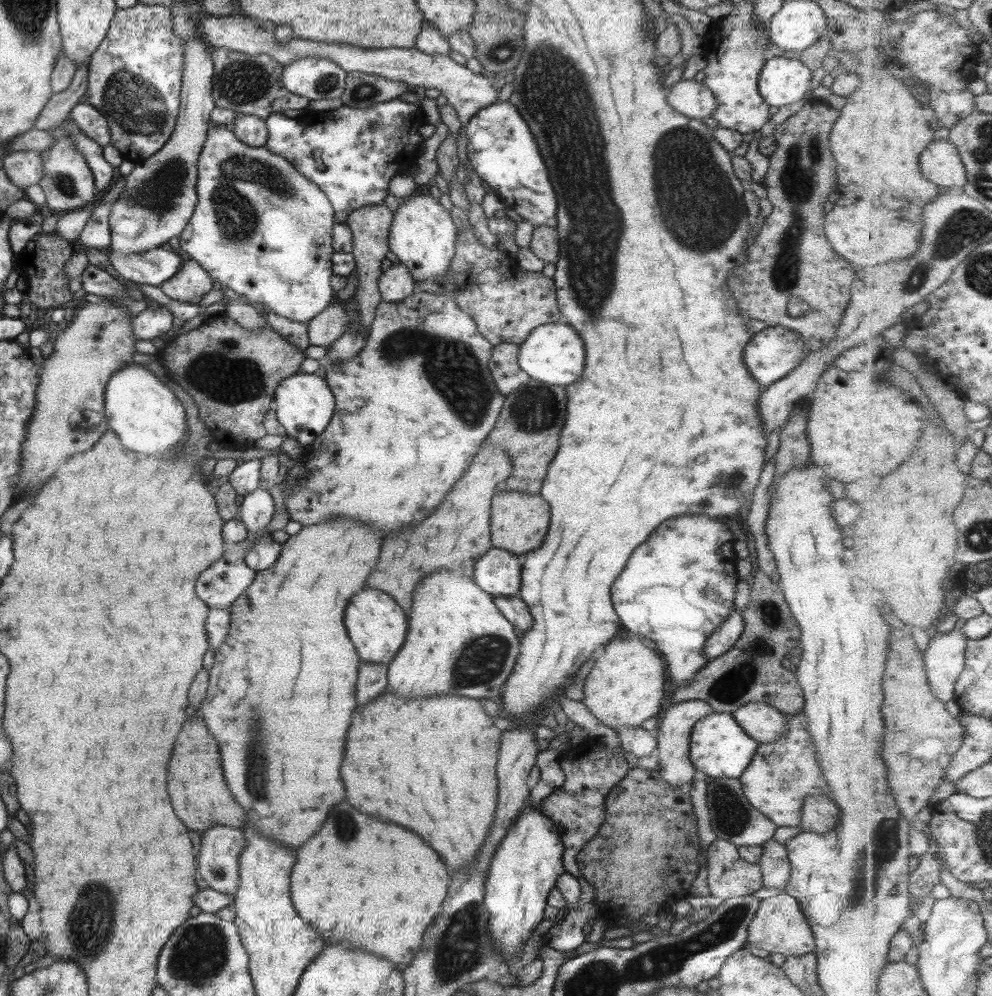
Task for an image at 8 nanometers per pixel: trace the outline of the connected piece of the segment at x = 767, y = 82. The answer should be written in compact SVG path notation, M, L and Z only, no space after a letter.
M769 56L759 71L757 90L768 106L785 106L804 96L811 72L799 60Z

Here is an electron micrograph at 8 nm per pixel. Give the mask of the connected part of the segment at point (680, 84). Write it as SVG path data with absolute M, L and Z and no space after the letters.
M673 77L666 91L666 102L687 119L706 119L716 109L715 95L694 79L685 80Z

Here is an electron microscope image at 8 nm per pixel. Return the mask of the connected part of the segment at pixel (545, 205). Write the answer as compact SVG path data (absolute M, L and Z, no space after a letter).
M493 102L480 108L467 122L465 127L467 142L461 154L468 158L468 164L478 174L479 178L491 188L500 199L505 209L515 210L516 213L534 227L545 225L556 228L555 194L551 192L551 184L547 180L547 172L543 160L537 152L537 146L527 130L527 124L521 120L519 113L513 110L507 102Z

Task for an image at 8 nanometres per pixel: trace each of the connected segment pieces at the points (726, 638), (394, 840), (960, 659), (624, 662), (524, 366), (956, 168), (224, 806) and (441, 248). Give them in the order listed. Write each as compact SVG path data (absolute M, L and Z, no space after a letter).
M733 608L731 615L705 639L702 646L702 655L705 660L710 661L727 652L743 632L743 625L741 613Z
M339 802L335 806L331 806L331 810L327 812L325 820L321 822L319 830L307 840L303 842L303 846L297 850L297 860L293 863L290 870L290 897L293 903L295 912L305 921L309 922L311 926L315 926L321 934L321 938L325 942L331 942L331 940L339 940L341 944L345 946L351 946L351 948L361 948L361 950L367 950L371 954L379 954L391 962L397 964L399 972L405 970L409 966L409 962L415 958L417 950L421 948L421 939L425 926L433 920L433 916L441 910L439 904L443 902L445 898L445 890L447 890L447 884L449 884L449 874L447 874L447 868L445 864L439 860L439 856L413 832L401 828L401 826L395 826L395 824L389 824L389 822L379 822L371 816L365 816L365 814L359 814L357 810L353 810L347 802Z
M960 625L951 632L933 633L924 653L929 684L945 703L957 698L956 684L966 669L968 640Z
M621 628L616 635L595 656L594 665L584 679L582 702L593 717L601 724L607 725L611 730L618 726L640 727L647 717L659 714L659 704L663 698L665 686L665 664L661 656L654 650L645 647L641 638Z
M547 323L541 326L536 326L524 339L518 344L517 364L519 368L529 374L533 380L541 380L543 384L566 387L568 384L575 382L576 378L582 373L584 365L584 348L583 341L579 335L567 323L559 324Z
M948 139L933 141L920 158L922 173L947 191L962 189L968 183L967 169L958 147Z
M191 718L183 724L167 766L167 792L173 812L185 828L199 836L218 824L240 829L245 822L244 808L235 802L223 778L217 743L203 722L199 718Z
M425 189L415 190L406 197L398 200L399 203L394 213L388 232L388 250L395 254L397 260L407 268L414 282L427 280L438 284L440 274L443 274L451 262L454 253L455 225L451 221L449 211L437 199L433 199Z

